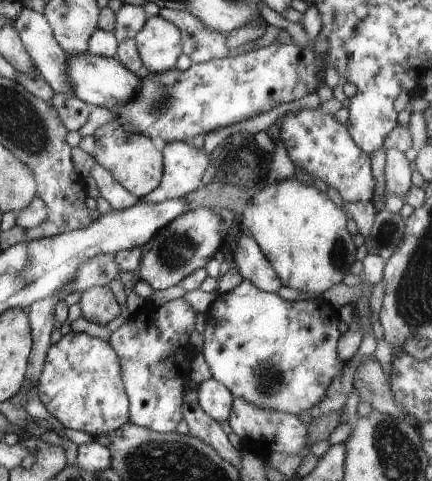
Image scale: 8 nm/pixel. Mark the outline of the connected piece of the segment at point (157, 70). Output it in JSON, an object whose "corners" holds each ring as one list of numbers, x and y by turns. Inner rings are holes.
{"corners":[[155,15,148,18,144,23,143,30,134,37,140,60,144,68,152,74,162,74,162,72,171,71,176,66,178,56,182,54,180,50,180,31,177,24,172,21,164,20,164,17]]}

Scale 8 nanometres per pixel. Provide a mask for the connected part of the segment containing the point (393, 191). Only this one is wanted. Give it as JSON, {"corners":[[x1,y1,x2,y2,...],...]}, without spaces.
{"corners":[[385,150,387,154,385,165,386,195,404,198,413,185,410,179,412,168,410,161,400,150]]}

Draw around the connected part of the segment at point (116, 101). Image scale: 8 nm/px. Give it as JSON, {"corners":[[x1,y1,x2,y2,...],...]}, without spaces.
{"corners":[[76,52,76,56,67,55,68,76,71,77,72,92,80,100,87,102,92,107,102,106,108,110,114,110,120,104,130,102,140,84,142,78,138,78,134,72,130,72,122,62,115,58,104,58,103,56,92,56,89,52]]}

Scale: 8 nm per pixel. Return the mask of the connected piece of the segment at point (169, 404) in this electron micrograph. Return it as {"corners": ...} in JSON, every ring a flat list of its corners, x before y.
{"corners":[[184,297,168,301,160,308,154,318,150,318,150,326,146,332,146,314,136,312,125,324,108,336,111,344,120,357,120,370,131,401,130,422,152,429,159,433,174,432,178,422,182,420,184,406,184,374,188,360,176,360,176,352,188,346,188,338,194,330,196,312]]}

